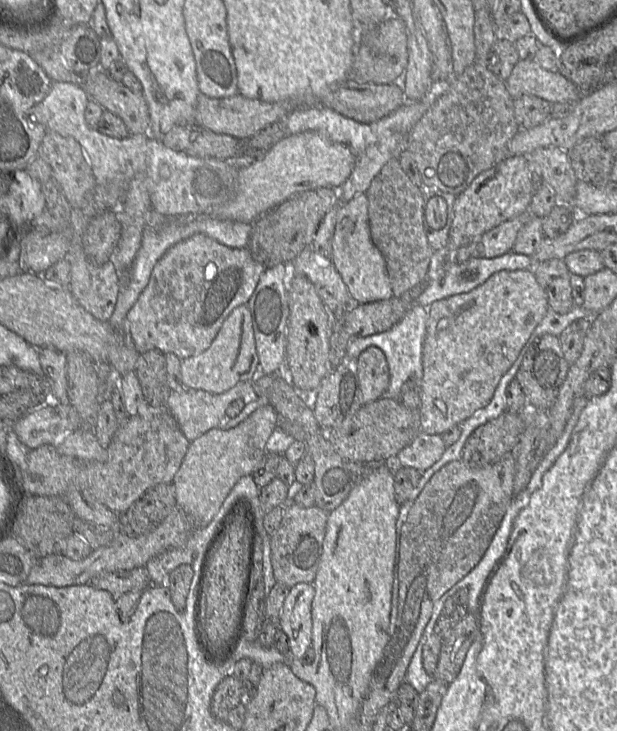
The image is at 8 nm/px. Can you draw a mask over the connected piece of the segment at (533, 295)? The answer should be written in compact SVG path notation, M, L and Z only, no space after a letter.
M501 270L494 273L483 284L468 293L453 295L433 302L429 306L429 315L426 322L426 335L422 350L423 376L420 385L421 407L419 409L421 432L428 435L442 435L453 426L464 422L479 409L487 406L490 403L501 378L516 361L521 349L536 326L544 318L548 308L546 289L539 285L532 270Z

